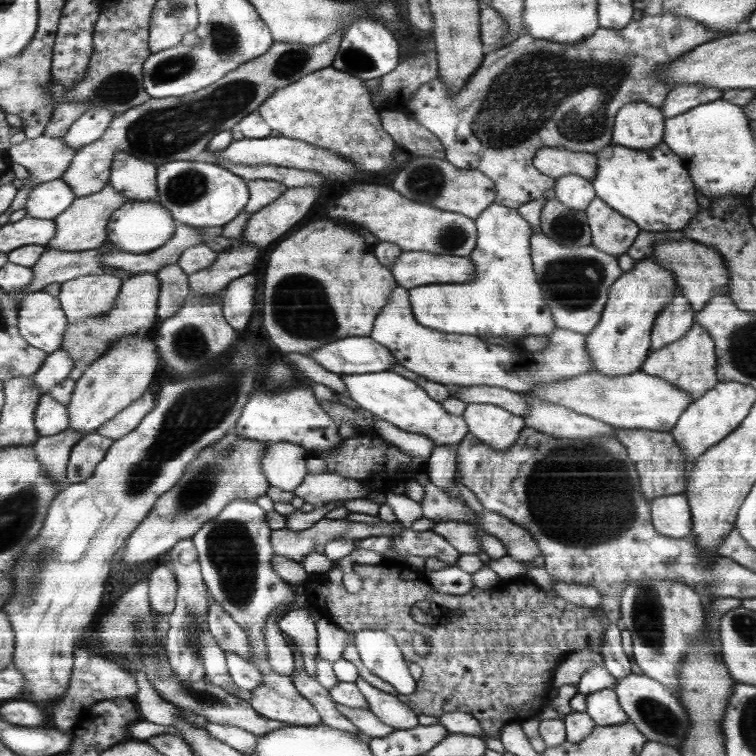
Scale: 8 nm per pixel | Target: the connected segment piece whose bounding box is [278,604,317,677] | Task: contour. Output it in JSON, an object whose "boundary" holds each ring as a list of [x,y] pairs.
{"boundary":[[[307,604],[300,609],[288,611],[278,622],[280,631],[292,637],[298,650],[302,652],[305,672],[315,677],[317,658],[317,629],[312,620],[312,608]]]}

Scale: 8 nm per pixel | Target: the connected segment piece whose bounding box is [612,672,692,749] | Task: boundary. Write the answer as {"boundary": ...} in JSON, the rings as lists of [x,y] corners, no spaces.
{"boundary":[[[631,672],[619,679],[612,690],[618,694],[620,706],[623,707],[624,712],[649,741],[682,748],[686,736],[690,734],[692,721],[683,702],[680,702],[680,698],[670,688],[653,680],[652,677]]]}

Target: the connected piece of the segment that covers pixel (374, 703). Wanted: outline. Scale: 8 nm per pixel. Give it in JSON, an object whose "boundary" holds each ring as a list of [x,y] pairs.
{"boundary":[[[361,676],[356,678],[354,684],[368,701],[370,712],[373,712],[382,722],[395,729],[411,729],[419,724],[417,714],[396,697],[378,691]]]}

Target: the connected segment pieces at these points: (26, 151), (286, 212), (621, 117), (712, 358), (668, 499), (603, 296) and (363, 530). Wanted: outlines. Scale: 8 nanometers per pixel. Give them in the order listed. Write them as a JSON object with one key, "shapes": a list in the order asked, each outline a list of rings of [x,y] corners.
{"shapes":[[[[44,135],[14,145],[10,154],[12,163],[22,164],[32,173],[25,180],[28,189],[63,178],[78,156],[78,149],[72,149],[64,137]]],[[[316,187],[287,188],[279,199],[263,210],[252,213],[241,234],[241,240],[256,244],[262,249],[274,238],[288,232],[294,224],[304,220],[314,208],[320,192]]],[[[628,103],[615,116],[614,144],[642,151],[656,148],[663,142],[666,119],[655,105]]],[[[696,322],[682,339],[678,339],[675,343],[658,351],[651,351],[650,357],[640,370],[650,376],[663,377],[664,380],[678,385],[679,388],[686,389],[695,400],[719,384],[718,356],[715,350],[715,341],[710,332],[702,324]]],[[[683,494],[660,496],[650,502],[654,527],[672,539],[690,536],[693,513],[687,497]]],[[[548,199],[529,201],[519,207],[518,214],[530,223],[530,254],[536,282],[542,289],[544,302],[552,311],[557,328],[565,328],[587,335],[602,320],[602,314],[610,298],[610,290],[616,280],[624,276],[618,257],[602,252],[594,243],[588,247],[569,247],[552,240],[542,231],[542,212]]],[[[324,518],[315,522],[310,528],[294,532],[288,528],[282,530],[271,531],[270,544],[272,545],[273,551],[278,556],[285,556],[290,560],[295,560],[296,562],[302,563],[311,552],[316,552],[315,548],[321,546],[321,544],[326,544],[331,540],[336,539],[337,537],[344,540],[352,541],[357,538],[363,539],[368,538],[369,536],[390,536],[394,533],[401,533],[405,528],[398,520],[397,523],[387,523],[386,521],[379,521],[378,523],[369,524],[362,522],[348,521],[348,519],[342,519],[340,521],[336,519],[327,519]]]]}

